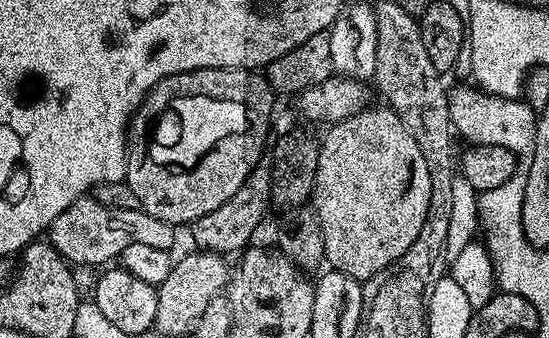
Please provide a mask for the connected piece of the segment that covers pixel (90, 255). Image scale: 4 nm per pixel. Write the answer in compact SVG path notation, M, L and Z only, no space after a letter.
M77 197L54 219L47 230L47 240L69 262L70 266L91 265L105 267L112 259L120 258L123 247L131 247L131 243L143 243L150 247L172 250L174 226L163 223L163 219L155 219L155 215L147 215L140 208L131 211L115 211L115 207L103 207L92 197Z

